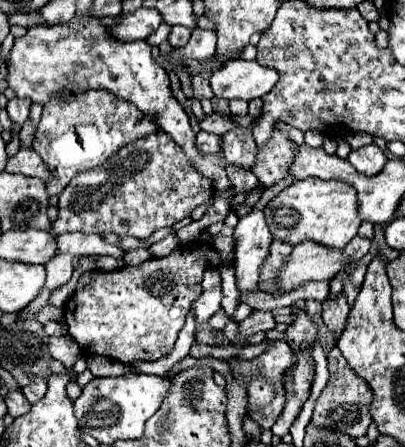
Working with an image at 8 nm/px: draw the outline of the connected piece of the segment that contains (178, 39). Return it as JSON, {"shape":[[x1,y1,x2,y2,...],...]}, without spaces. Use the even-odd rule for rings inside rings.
{"shape":[[173,26,171,28,171,34,169,34,169,44,173,48,179,48,179,46,185,46,187,44,187,38,191,36,191,32,183,26]]}

